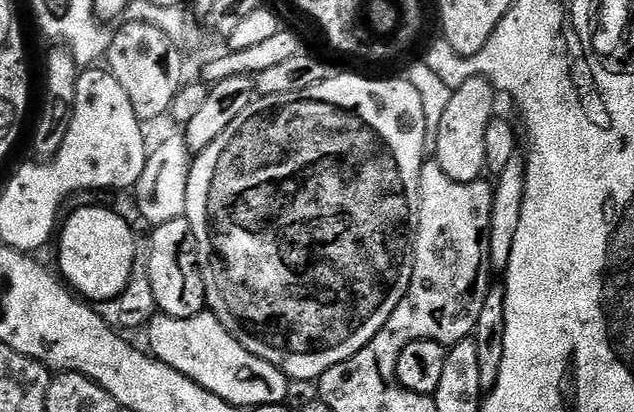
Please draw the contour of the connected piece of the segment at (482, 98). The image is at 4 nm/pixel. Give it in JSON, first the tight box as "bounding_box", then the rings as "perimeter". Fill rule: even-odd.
{"bounding_box":[434,79,497,183],"perimeter":[[[470,79],[454,88],[452,99],[446,106],[437,130],[437,149],[434,162],[445,169],[445,177],[457,183],[478,183],[484,178],[487,162],[485,161],[485,129],[493,117],[497,92],[486,79]]]}

